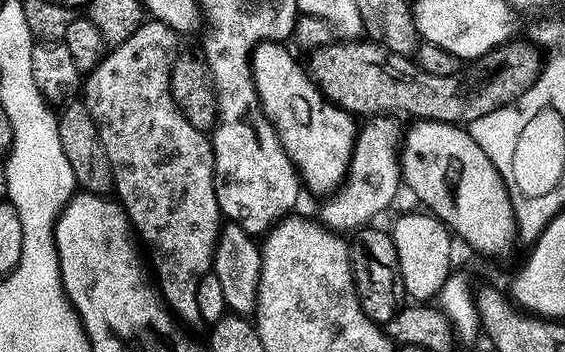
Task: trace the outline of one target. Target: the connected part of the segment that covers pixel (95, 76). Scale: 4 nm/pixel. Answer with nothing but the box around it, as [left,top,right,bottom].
[82,18,222,323]

